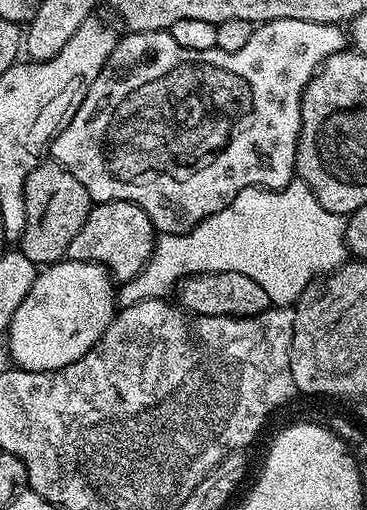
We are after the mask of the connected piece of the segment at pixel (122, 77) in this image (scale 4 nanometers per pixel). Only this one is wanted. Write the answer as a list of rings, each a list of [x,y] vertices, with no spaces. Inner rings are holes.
[[[295,18],[269,20],[254,27],[251,42],[243,46],[243,50],[224,52],[218,48],[211,50],[187,50],[171,38],[168,30],[164,32],[129,32],[118,39],[115,50],[107,58],[99,78],[91,82],[91,90],[87,90],[87,98],[75,110],[75,118],[58,136],[53,137],[51,156],[56,163],[65,167],[87,190],[94,202],[102,200],[122,200],[138,204],[151,218],[154,229],[158,233],[179,234],[191,230],[199,222],[203,222],[211,214],[223,210],[243,190],[248,188],[285,188],[295,178],[297,170],[297,143],[301,133],[301,95],[311,78],[321,67],[328,56],[344,52],[347,48],[347,32],[339,24],[320,24],[319,22],[303,22]]]

